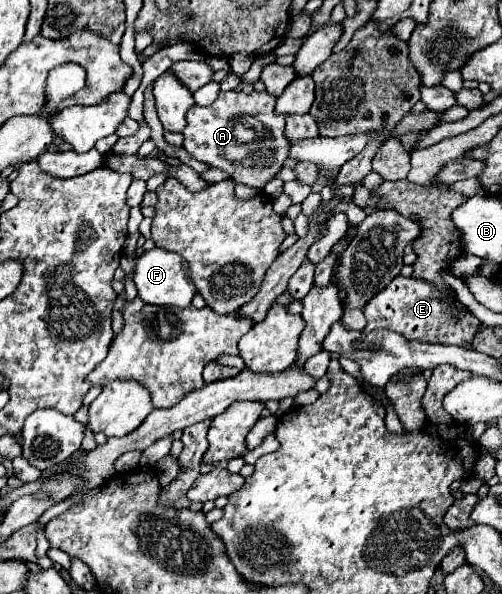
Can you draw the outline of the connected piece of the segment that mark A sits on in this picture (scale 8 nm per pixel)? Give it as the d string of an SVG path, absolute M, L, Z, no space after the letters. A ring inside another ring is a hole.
M227 91L227 93L219 93L219 97L207 105L207 107L199 107L193 105L187 115L187 125L181 131L183 133L183 147L189 151L189 155L193 155L197 161L203 161L211 167L217 167L221 171L225 171L233 181L243 183L247 187L259 189L263 191L263 187L277 177L277 173L285 167L285 159L289 157L289 141L285 137L285 117L275 117L275 99L269 93L249 93L245 95L243 91L235 93L235 91ZM251 117L259 123L263 123L265 131L257 129L257 125L251 121Z

